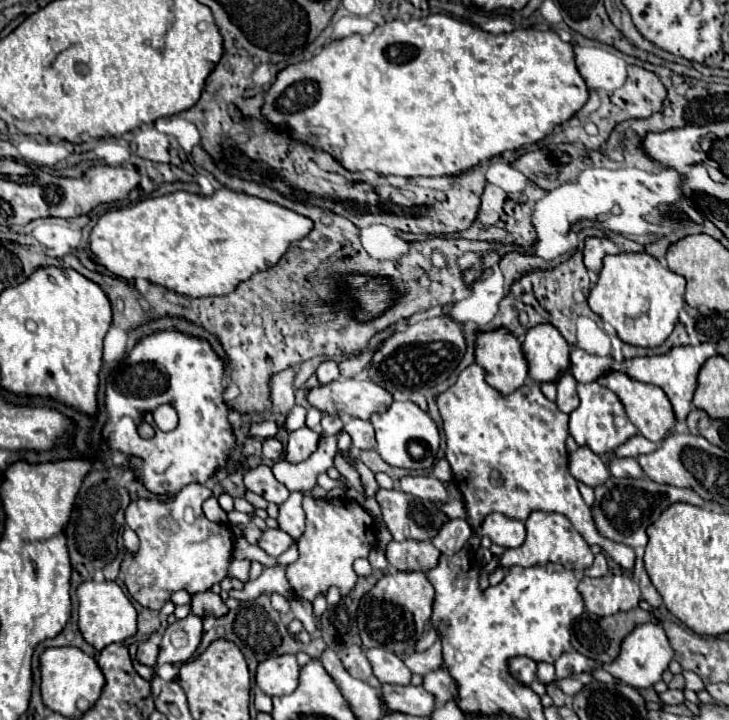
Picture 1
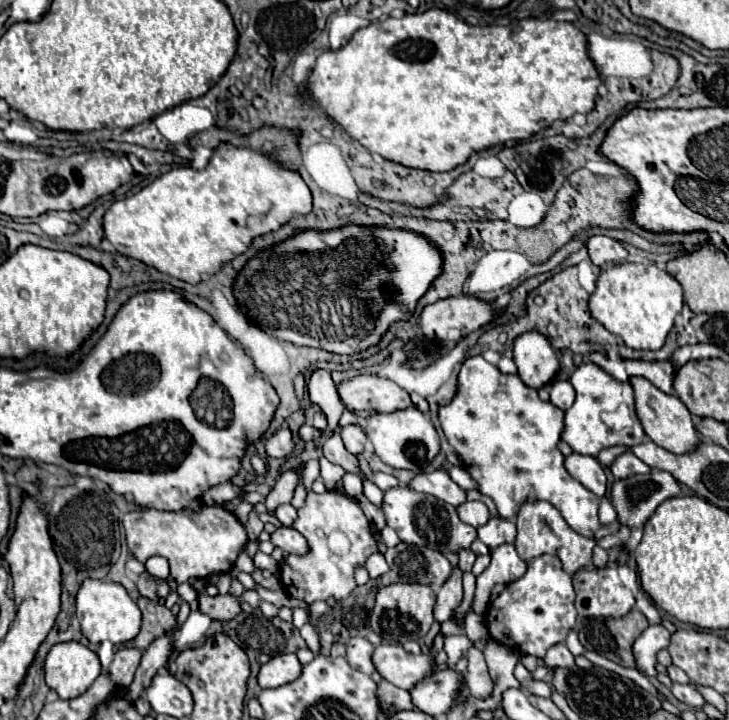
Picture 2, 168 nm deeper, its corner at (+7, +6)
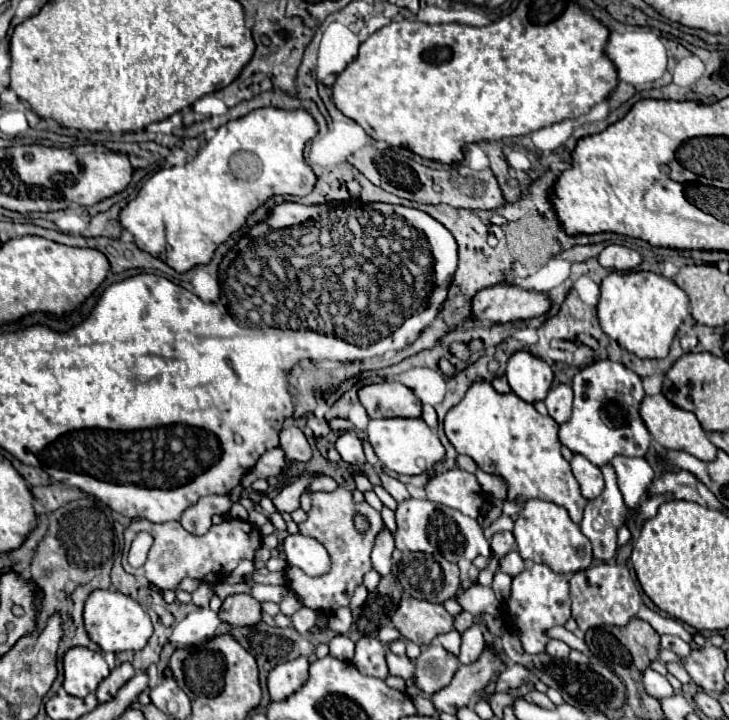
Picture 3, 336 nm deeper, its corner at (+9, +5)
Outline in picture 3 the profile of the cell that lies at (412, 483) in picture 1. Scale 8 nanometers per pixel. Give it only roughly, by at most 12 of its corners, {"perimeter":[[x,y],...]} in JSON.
{"perimeter":[[456,467],[430,477],[430,501],[474,519],[486,499],[476,477]]}

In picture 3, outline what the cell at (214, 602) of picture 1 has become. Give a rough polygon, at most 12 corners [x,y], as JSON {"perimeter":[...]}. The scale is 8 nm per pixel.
{"perimeter":[[230,595],[218,617],[230,625],[260,623],[260,603],[252,595]]}

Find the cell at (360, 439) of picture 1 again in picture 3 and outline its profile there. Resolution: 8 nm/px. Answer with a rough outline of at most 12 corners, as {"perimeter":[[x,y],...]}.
{"perimeter":[[346,431],[336,441],[336,451],[346,463],[366,461],[362,443],[354,431]]}

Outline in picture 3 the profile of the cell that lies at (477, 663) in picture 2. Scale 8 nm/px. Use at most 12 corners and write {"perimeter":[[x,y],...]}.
{"perimeter":[[478,625],[462,633],[458,661],[470,665],[484,651]]}

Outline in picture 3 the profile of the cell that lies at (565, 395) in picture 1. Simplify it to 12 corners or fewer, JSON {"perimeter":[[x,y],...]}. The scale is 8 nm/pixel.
{"perimeter":[[556,385],[544,399],[556,423],[572,415],[570,385]]}

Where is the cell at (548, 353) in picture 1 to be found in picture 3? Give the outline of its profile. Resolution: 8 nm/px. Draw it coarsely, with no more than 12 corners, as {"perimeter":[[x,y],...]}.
{"perimeter":[[528,351],[508,359],[506,379],[520,399],[546,397],[554,373]]}

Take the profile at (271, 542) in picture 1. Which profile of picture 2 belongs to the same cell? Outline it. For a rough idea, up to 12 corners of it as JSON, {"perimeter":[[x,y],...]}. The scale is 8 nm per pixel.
{"perimeter":[[278,528],[270,538],[288,554],[304,556],[306,538],[294,528]]}

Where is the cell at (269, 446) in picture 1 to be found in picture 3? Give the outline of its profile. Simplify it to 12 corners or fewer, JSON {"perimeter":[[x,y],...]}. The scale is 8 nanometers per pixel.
{"perimeter":[[294,425],[280,431],[280,449],[290,461],[308,461],[312,449]]}

